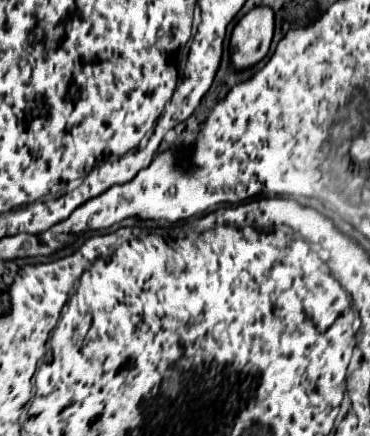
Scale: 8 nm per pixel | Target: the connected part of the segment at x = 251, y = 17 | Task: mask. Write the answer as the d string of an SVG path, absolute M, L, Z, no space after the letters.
M268 6L250 10L232 30L230 36L230 64L236 72L242 72L258 64L270 48L274 34L274 12Z

